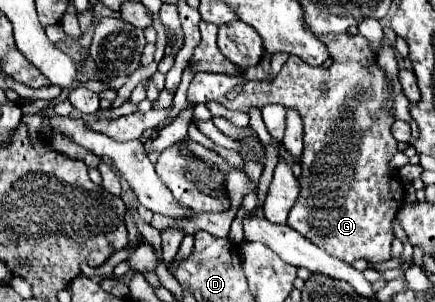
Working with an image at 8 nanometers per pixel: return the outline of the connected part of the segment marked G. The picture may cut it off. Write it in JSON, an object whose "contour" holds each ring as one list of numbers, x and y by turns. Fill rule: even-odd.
{"contour":[[328,33,318,35,318,39,326,41,332,59,330,69,310,67,300,57,290,55,282,71,270,83,196,73,188,89,188,99,192,103,218,101,226,109,244,113,252,107,262,109,262,105,268,103,296,109,304,123,302,175,298,177,302,189,288,215,288,225,340,261,388,261,394,239,392,221,404,205,404,187,388,169,390,159,398,153,398,141,390,133,396,121,392,115,394,87,378,67,376,53,368,39,360,33],[238,83,242,83,242,93,236,95,236,99,226,99,226,93],[322,85,328,87,326,95,320,91],[344,111,352,111,354,117,344,119]]}

